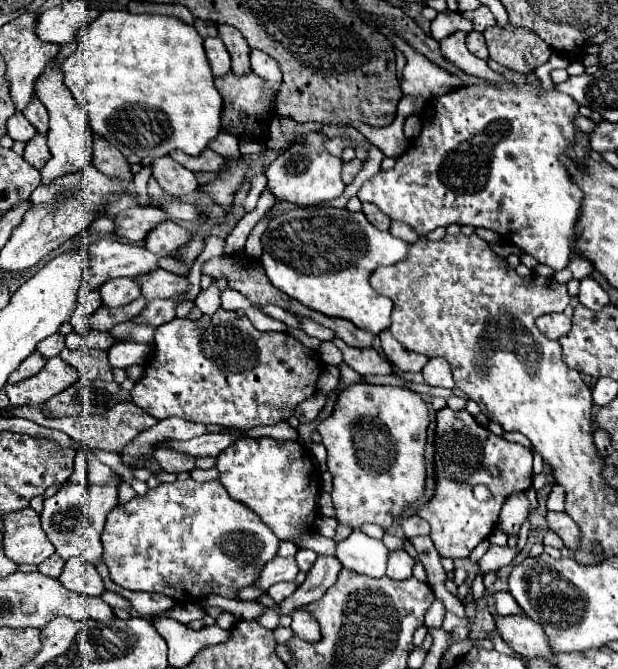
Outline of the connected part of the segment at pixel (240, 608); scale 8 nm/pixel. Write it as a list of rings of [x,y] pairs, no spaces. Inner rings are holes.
[[[208,596],[208,604],[226,608],[236,616],[236,620],[258,620],[270,606],[264,606],[258,600],[234,600],[234,598],[222,598],[222,596]]]

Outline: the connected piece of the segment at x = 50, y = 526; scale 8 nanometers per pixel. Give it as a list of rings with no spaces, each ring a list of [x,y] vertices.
[[[64,484],[52,498],[44,500],[42,530],[52,540],[56,554],[62,560],[70,560],[74,556],[82,556],[92,564],[98,564],[102,558],[102,542],[100,534],[106,522],[108,512],[118,504],[118,488],[110,486],[86,486],[84,494],[78,492],[78,484]]]

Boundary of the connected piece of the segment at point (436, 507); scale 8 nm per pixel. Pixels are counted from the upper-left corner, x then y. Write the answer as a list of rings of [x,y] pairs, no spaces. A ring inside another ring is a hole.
[[[442,408],[436,412],[436,442],[434,442],[434,472],[436,472],[436,490],[434,496],[418,510],[418,516],[424,518],[430,524],[430,538],[440,552],[440,556],[448,558],[466,558],[470,552],[486,540],[498,524],[498,514],[502,510],[504,500],[512,492],[522,492],[526,486],[532,486],[532,450],[524,448],[520,444],[508,442],[496,434],[492,434],[488,428],[480,426],[466,410],[450,410]],[[484,484],[492,498],[488,500],[476,500],[474,498],[474,486]]]

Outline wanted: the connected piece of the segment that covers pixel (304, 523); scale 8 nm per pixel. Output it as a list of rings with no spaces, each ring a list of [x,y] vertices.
[[[238,438],[218,456],[216,468],[228,494],[252,508],[280,540],[296,544],[304,532],[312,532],[318,514],[316,496],[320,492],[320,472],[302,444],[274,438]]]

